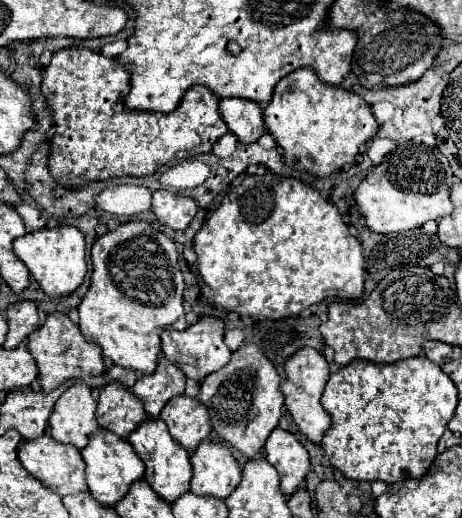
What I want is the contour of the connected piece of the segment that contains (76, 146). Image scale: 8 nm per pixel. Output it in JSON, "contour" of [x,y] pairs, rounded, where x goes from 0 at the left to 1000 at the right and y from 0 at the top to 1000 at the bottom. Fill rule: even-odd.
{"contour":[[[141,93],[115,104],[106,127],[93,135],[89,181],[97,185],[97,201],[115,220],[119,259],[110,266],[106,293],[106,332],[119,351],[132,359],[162,367],[184,359],[188,351],[232,347],[249,340],[318,340],[357,320],[370,309],[400,309],[439,293],[457,293],[461,278],[491,259],[491,243],[474,228],[470,205],[474,185],[465,185],[444,166],[418,166],[392,201],[366,216],[288,216],[266,205],[266,189],[279,178],[279,135],[275,127],[253,124],[249,112],[227,112],[206,97],[188,93]]]}

